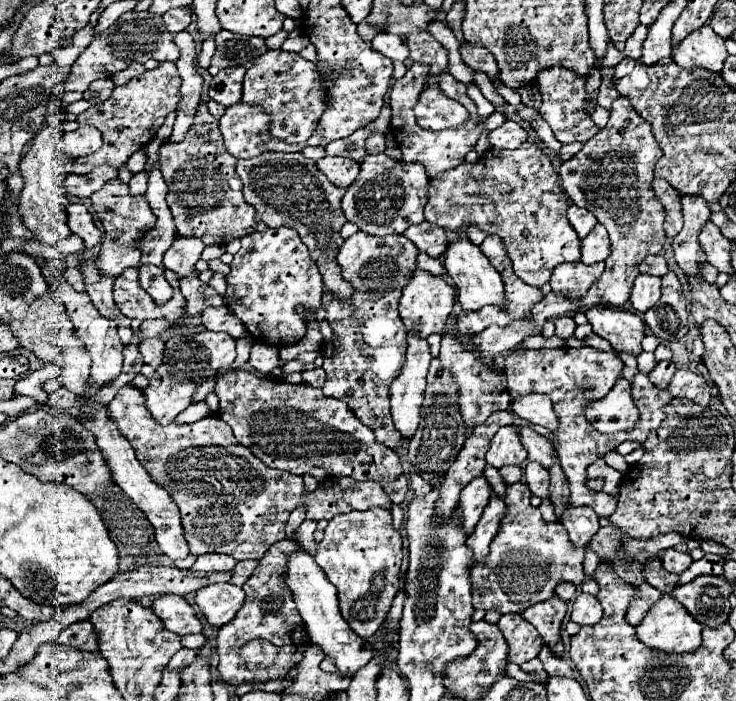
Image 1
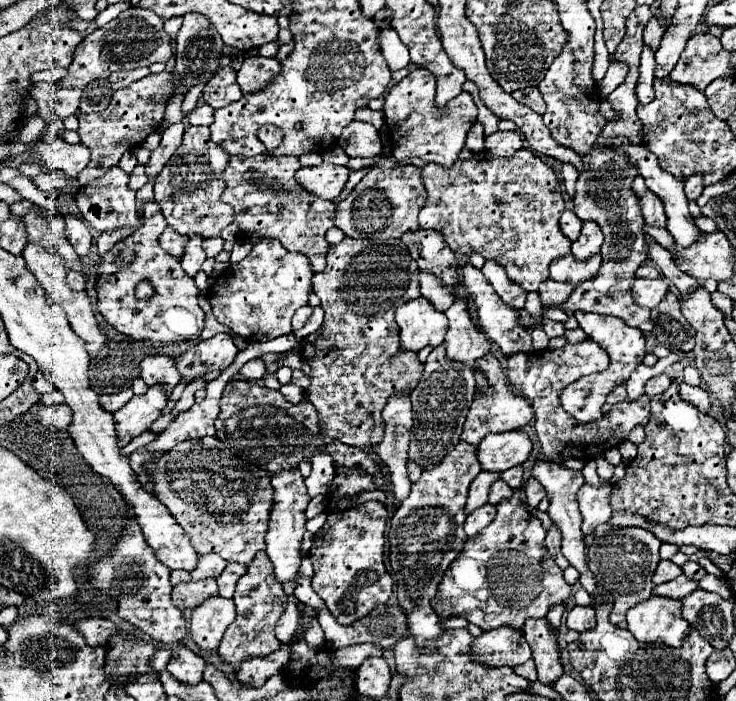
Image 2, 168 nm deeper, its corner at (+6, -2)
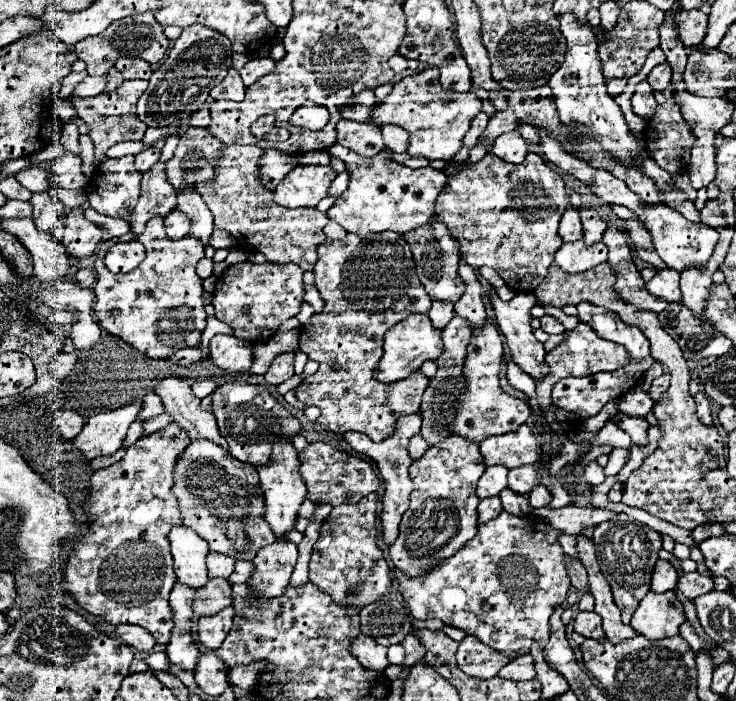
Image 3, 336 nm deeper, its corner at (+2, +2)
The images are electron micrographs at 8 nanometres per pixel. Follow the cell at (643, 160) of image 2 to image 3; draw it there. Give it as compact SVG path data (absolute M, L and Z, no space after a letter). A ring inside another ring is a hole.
M564 15L564 17L560 17L560 29L562 29L562 35L566 37L566 41L568 41L566 59L564 59L562 67L552 75L548 85L552 87L554 101L556 101L562 123L588 127L592 137L598 143L602 143L604 149L608 153L612 153L618 161L632 163L632 155L638 155L638 165L640 165L642 173L652 177L656 185L674 185L670 173L660 169L656 165L656 161L648 155L648 151L640 147L640 141L636 137L632 137L632 133L630 133L630 129L628 129L628 125L622 117L620 107L606 93L606 79L600 73L600 57L596 53L598 39L592 33L592 27L588 23L580 25L572 15Z

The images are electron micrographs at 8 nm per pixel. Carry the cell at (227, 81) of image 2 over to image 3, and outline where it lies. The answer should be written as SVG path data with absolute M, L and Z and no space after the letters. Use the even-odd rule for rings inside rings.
M230 67L230 69L228 69L226 79L210 91L210 97L212 97L212 99L242 101L242 99L244 99L244 91L246 91L246 87L244 87L244 83L242 83L242 79L240 79L238 71Z

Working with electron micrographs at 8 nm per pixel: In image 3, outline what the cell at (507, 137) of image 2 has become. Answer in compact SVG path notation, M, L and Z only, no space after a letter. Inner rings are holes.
M508 131L498 137L498 141L492 147L492 153L508 163L518 165L528 155L528 143L522 139L518 131Z

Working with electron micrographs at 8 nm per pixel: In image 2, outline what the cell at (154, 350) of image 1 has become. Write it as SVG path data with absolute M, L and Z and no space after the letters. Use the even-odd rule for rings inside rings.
M148 355L138 365L140 377L146 381L146 385L154 385L156 381L168 385L168 393L174 389L174 385L180 383L180 375L176 373L176 367L172 365L172 359L168 355Z

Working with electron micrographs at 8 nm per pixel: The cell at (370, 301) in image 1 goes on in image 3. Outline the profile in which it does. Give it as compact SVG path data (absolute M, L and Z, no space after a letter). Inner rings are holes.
M346 233L346 237L338 241L326 239L318 245L318 261L312 271L314 285L328 303L302 325L300 349L318 361L320 367L314 375L302 379L294 393L298 401L322 409L316 421L318 431L328 435L358 431L380 443L394 433L398 417L420 411L428 379L420 371L390 385L378 383L372 377L372 369L382 357L384 333L368 335L368 313L376 313L376 317L384 317L384 321L398 321L412 313L428 313L432 301L420 285L410 247L404 239L384 243L354 233Z

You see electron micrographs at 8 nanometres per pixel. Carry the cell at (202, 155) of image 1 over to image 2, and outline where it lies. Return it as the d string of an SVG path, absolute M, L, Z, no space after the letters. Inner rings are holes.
M190 125L184 133L182 145L170 157L168 165L160 171L154 183L154 199L162 207L162 213L172 229L182 235L200 235L204 239L218 237L220 231L234 221L232 205L222 201L226 183L222 171L228 163L228 153L224 153L212 139L210 129L202 125Z

